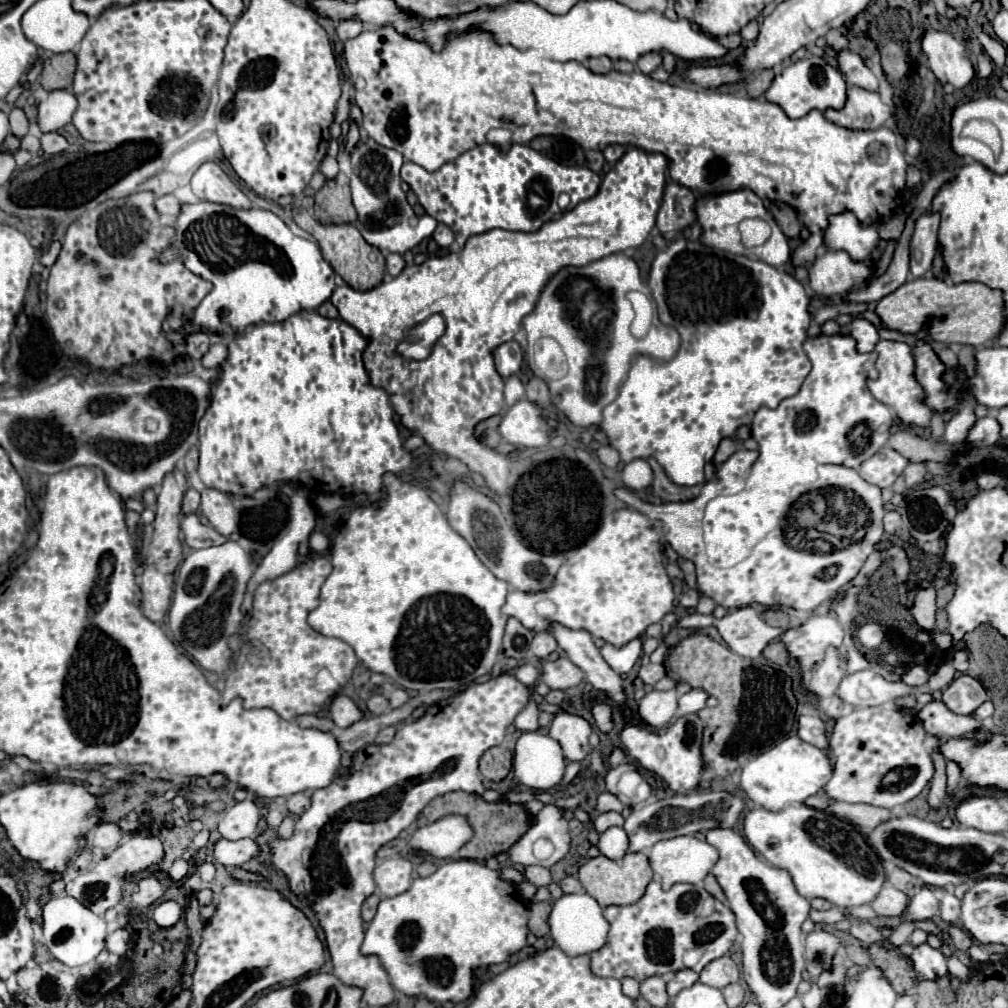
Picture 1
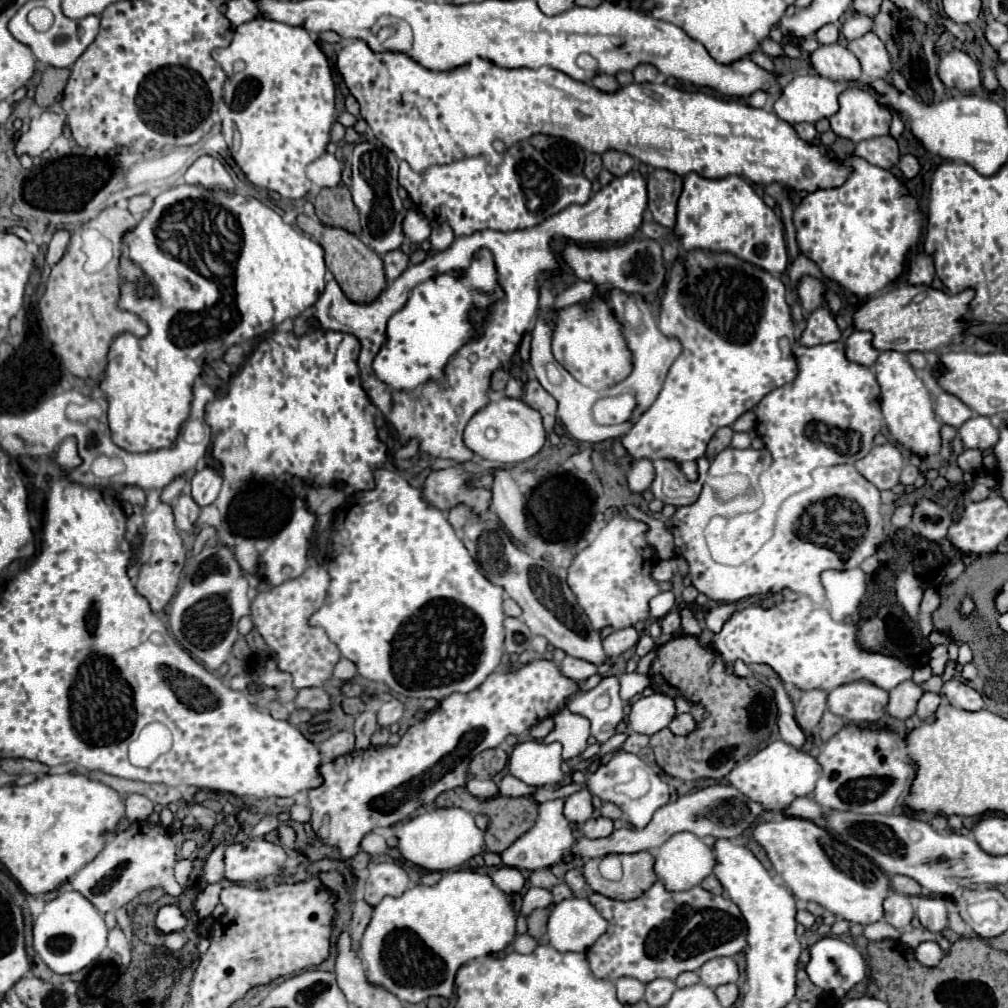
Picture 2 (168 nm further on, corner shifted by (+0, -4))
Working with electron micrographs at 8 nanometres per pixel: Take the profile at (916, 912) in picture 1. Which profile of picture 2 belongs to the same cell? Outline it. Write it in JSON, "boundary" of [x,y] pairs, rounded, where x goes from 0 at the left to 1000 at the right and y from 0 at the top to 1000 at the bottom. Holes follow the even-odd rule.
{"boundary":[[[911,890],[909,910],[925,926],[935,926],[940,920],[940,900],[937,890]]]}

